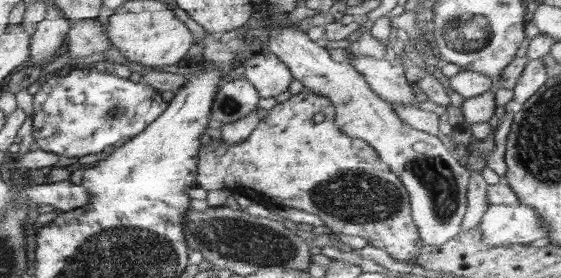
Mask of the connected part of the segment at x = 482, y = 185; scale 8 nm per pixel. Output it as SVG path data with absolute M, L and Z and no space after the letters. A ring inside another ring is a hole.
M477 170L471 172L472 176L468 187L469 211L465 214L461 224L464 231L480 227L480 223L483 221L483 216L491 207L488 198L489 183L483 179L481 172L478 172Z

